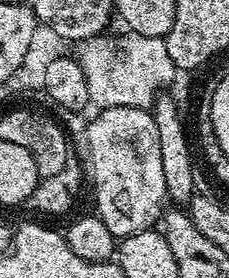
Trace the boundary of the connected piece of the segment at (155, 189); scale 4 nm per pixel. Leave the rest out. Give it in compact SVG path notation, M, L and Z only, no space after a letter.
M115 106L102 108L96 115L85 132L85 144L89 147L87 168L93 171L93 192L97 195L96 215L100 216L107 230L118 238L150 231L156 225L153 223L162 219L164 204L167 204L163 157L159 154L159 126L155 126L155 118L148 108Z

